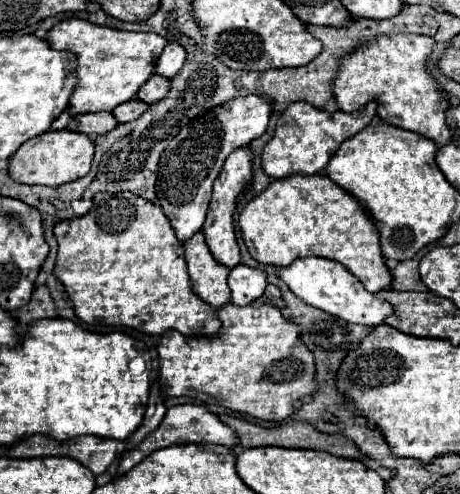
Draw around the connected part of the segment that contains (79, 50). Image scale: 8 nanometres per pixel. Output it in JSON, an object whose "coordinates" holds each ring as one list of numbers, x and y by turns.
{"coordinates":[[79,17,59,21,47,33,47,43,59,51,77,55,77,87,69,99,71,113,97,113,113,111,117,105,133,99,141,85,155,73,157,55,169,43,157,33,117,31,103,25,89,23]]}

